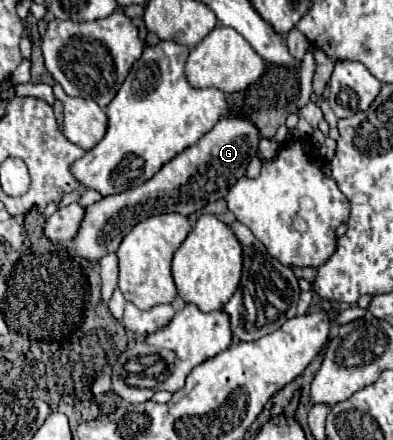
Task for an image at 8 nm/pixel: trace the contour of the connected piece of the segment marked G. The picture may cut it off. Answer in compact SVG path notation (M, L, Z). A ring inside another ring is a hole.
M223 117L193 147L187 147L183 153L165 163L147 183L111 197L103 197L101 201L87 207L79 231L73 237L73 249L91 265L97 265L105 255L115 253L119 249L123 237L133 225L137 225L139 219L173 211L181 215L191 215L195 211L201 211L209 201L225 199L229 187L245 175L251 157L257 153L259 139L259 131L247 119Z

